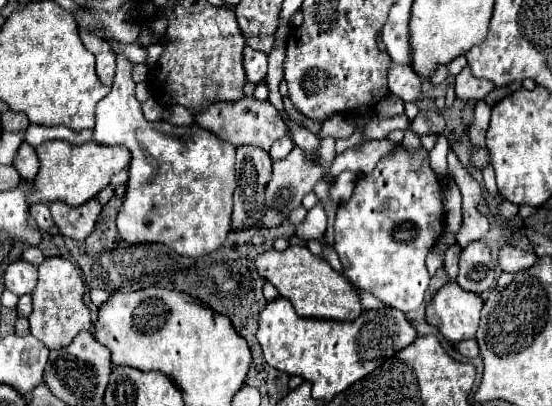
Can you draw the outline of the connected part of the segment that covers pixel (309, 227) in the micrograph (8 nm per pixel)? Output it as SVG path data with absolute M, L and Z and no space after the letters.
M317 205L307 213L305 221L295 227L295 235L303 241L311 241L311 239L321 241L325 235L325 227L327 227L327 219L321 219L321 205Z

